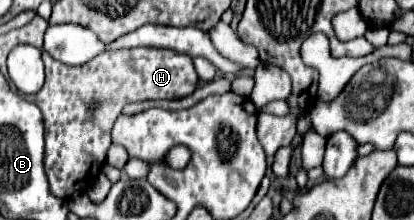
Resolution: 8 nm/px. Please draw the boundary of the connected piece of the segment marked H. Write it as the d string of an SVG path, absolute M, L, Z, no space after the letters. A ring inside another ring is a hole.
M161 48L101 52L83 66L67 66L51 58L47 52L43 52L42 59L45 66L44 85L39 94L35 94L35 100L27 94L23 94L23 98L35 102L43 112L44 169L49 178L51 194L63 200L75 192L87 192L97 180L105 154L111 146L111 128L125 104L185 98L195 92L199 82L189 56ZM49 78L53 78L53 82L49 82ZM89 102L99 102L101 108L89 110Z

